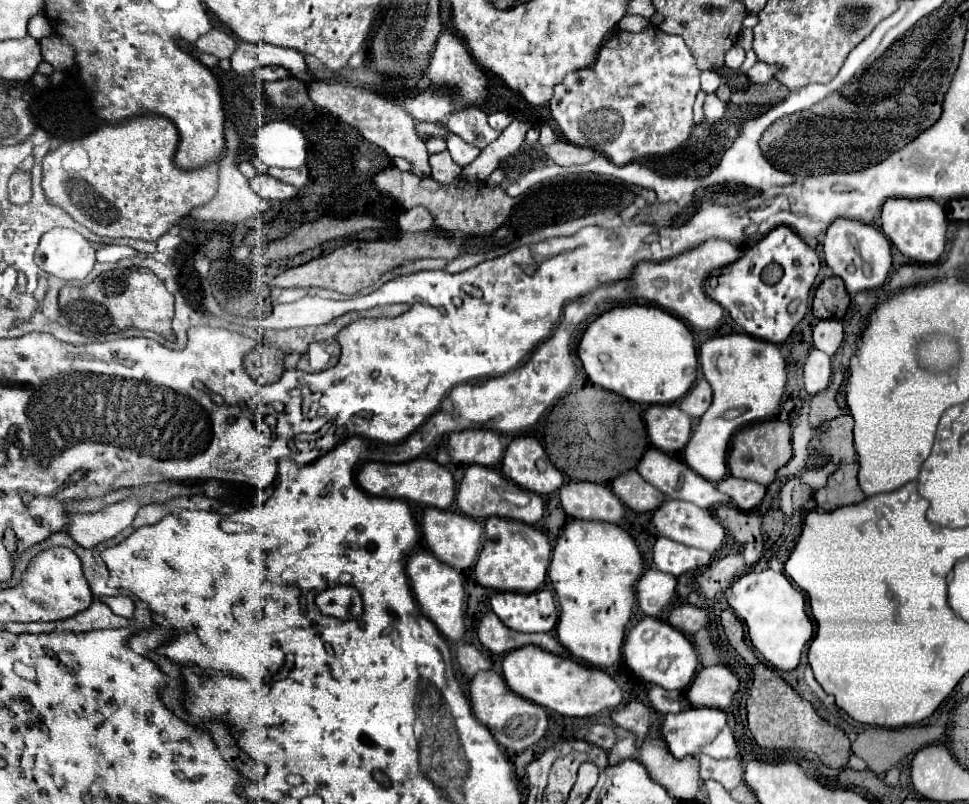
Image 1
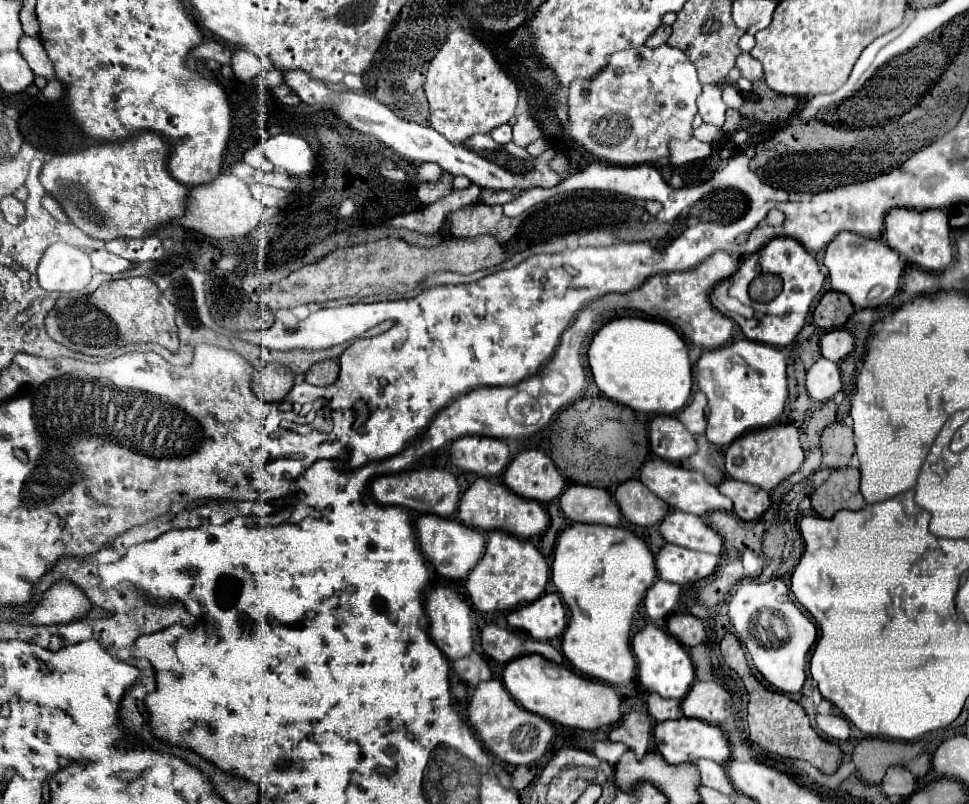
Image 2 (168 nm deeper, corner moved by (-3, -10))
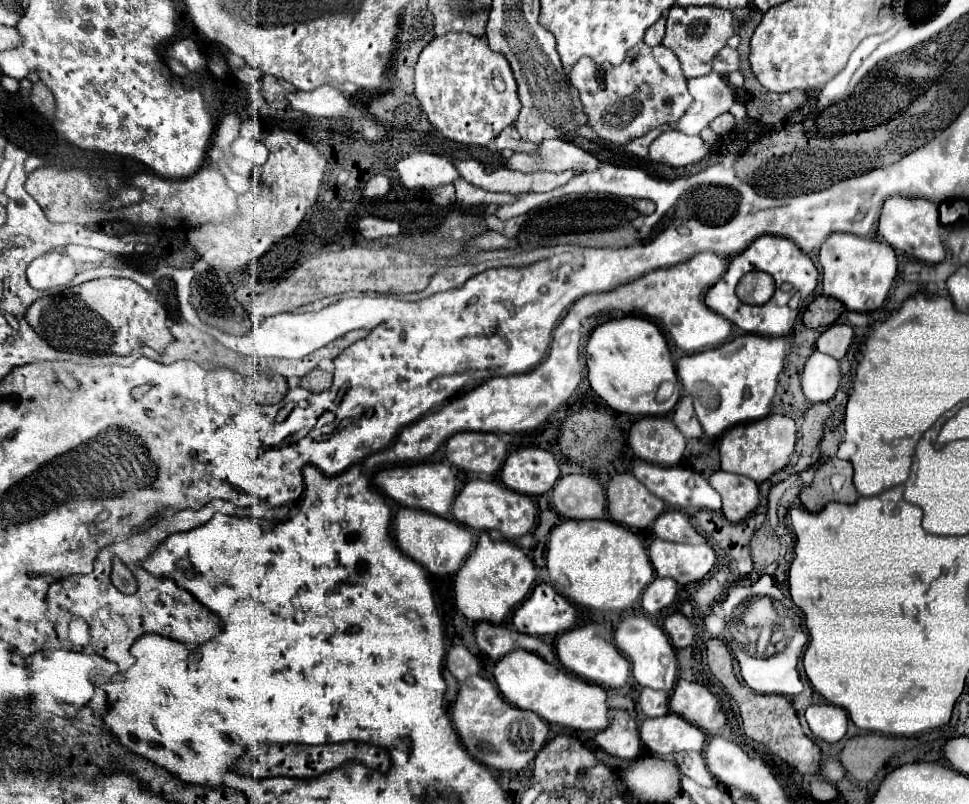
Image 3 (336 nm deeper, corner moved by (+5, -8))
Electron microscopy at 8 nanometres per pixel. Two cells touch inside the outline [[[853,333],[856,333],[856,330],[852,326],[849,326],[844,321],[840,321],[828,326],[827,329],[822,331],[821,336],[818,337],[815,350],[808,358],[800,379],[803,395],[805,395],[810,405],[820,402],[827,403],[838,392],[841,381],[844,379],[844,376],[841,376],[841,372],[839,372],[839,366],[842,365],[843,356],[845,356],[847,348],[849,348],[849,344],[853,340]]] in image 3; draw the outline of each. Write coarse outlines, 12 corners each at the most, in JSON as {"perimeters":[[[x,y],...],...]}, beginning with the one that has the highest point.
{"perimeters":[[[844,321],[818,337],[815,350],[843,362],[856,330]],[[814,350],[800,385],[810,405],[835,396],[842,362]]]}

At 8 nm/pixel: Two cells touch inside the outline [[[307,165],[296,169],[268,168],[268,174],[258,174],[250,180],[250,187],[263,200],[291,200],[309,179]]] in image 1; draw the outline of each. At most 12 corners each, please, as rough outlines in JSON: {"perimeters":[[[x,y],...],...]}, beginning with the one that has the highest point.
{"perimeters":[[[307,165],[296,169],[268,168],[268,174],[292,184],[305,188],[309,179]],[[256,173],[250,187],[263,200],[291,200],[298,191],[270,174]]]}

